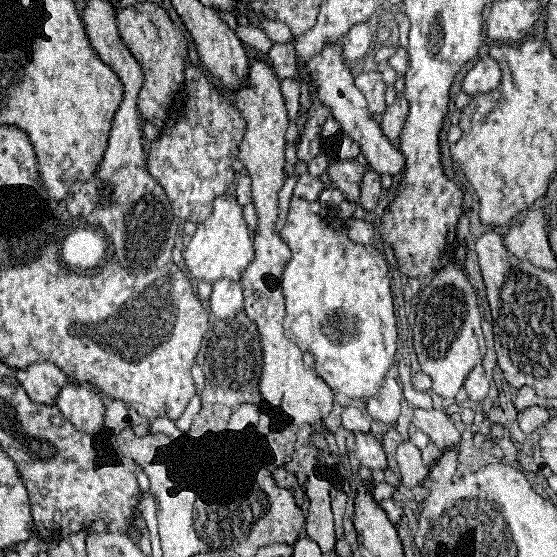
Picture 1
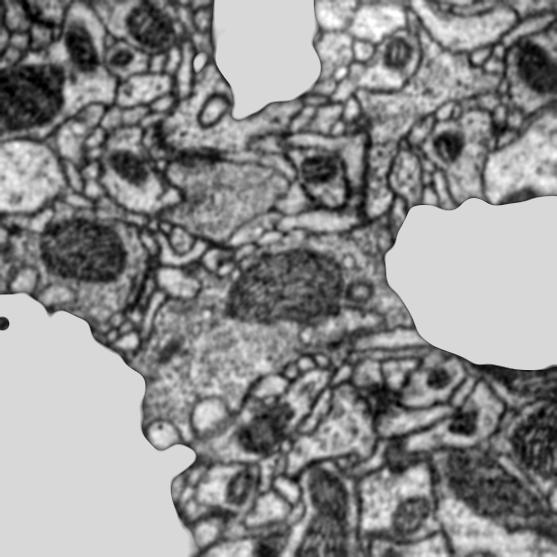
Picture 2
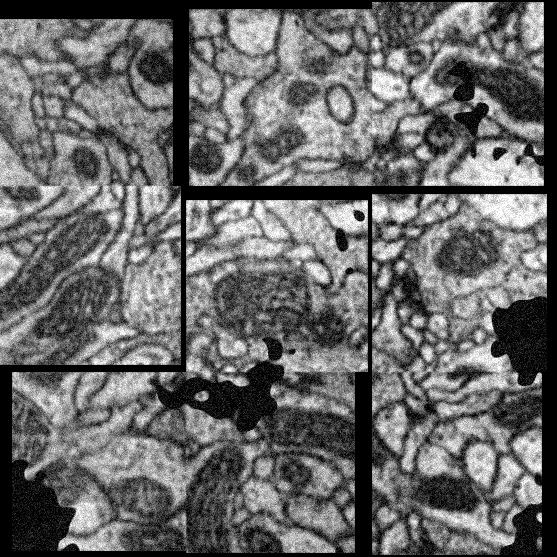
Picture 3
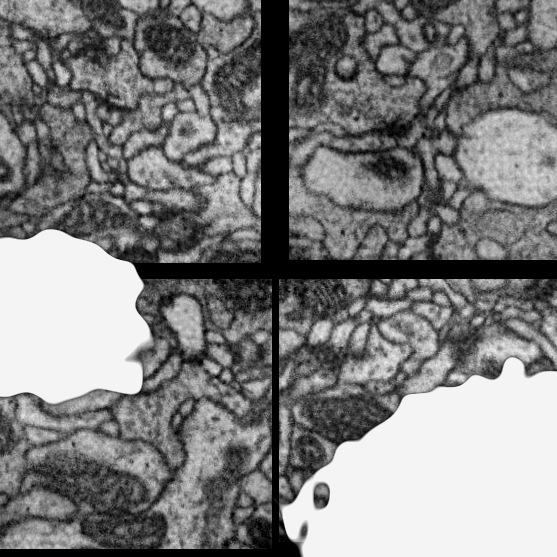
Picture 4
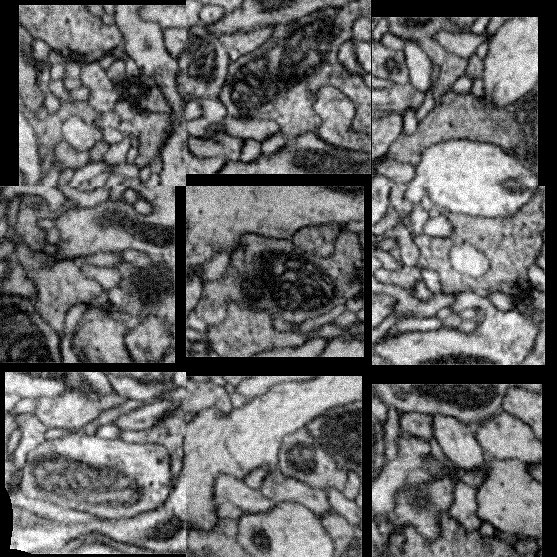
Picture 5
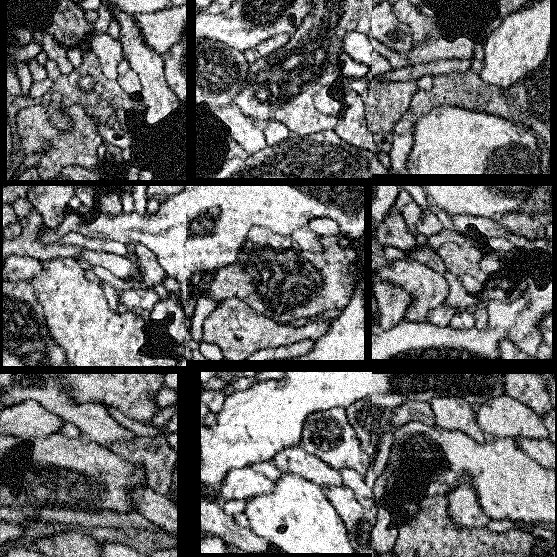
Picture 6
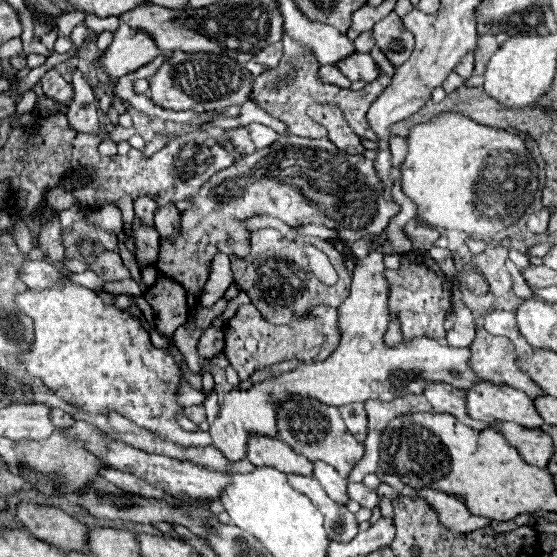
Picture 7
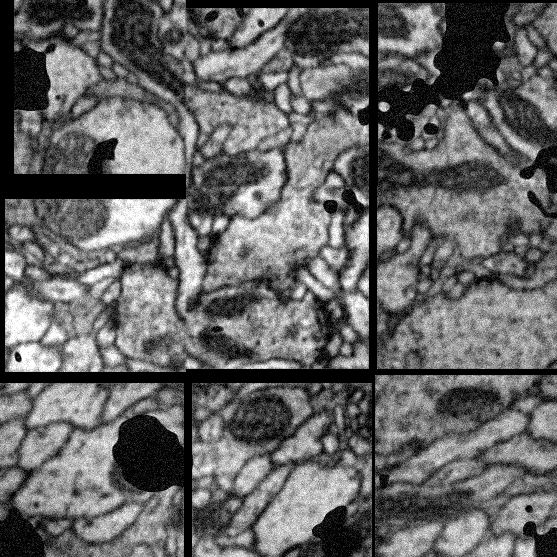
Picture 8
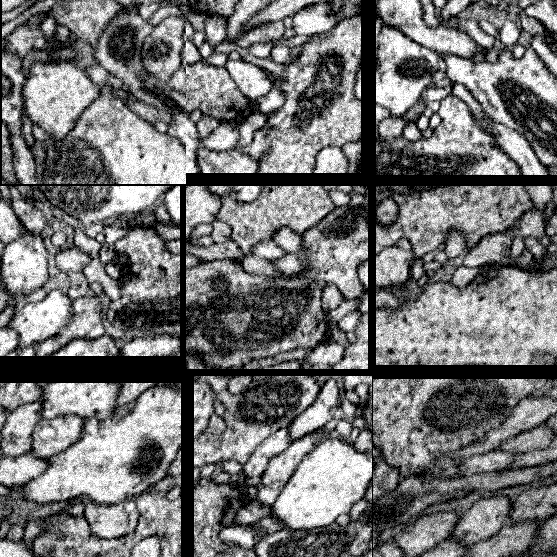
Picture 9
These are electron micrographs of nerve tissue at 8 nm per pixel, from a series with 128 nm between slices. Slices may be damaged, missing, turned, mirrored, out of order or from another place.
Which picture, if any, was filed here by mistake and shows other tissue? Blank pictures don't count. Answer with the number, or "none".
1

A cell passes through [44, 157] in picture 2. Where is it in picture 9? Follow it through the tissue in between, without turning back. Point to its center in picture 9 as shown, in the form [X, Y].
[113, 173]

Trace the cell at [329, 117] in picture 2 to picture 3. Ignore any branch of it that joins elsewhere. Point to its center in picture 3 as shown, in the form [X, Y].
[213, 120]

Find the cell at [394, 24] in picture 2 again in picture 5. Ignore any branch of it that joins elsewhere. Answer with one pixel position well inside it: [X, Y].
[176, 16]

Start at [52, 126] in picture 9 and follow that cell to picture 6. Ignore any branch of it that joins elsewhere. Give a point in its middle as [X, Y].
[520, 44]

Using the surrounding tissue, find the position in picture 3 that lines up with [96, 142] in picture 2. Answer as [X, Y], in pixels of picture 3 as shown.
[447, 143]

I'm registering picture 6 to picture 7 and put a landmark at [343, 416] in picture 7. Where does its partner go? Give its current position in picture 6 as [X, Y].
[357, 411]

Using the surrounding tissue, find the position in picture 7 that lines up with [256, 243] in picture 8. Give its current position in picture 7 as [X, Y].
[297, 246]

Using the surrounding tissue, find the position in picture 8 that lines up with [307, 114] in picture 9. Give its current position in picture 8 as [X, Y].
[315, 135]

